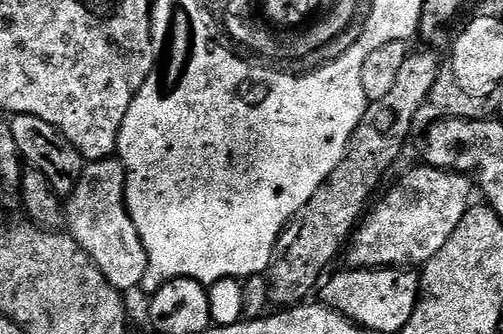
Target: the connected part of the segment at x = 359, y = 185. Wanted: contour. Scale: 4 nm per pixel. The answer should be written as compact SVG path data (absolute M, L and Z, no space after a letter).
M413 50L409 54L390 93L386 93L382 101L369 103L358 129L354 129L350 137L344 160L334 169L320 192L284 228L266 272L270 297L272 303L278 305L277 308L299 307L309 298L307 295L312 290L313 294L321 286L325 278L324 270L335 261L339 251L341 254L345 250L350 236L361 222L369 206L368 198L375 193L384 174L403 153L404 142L408 134L414 131L414 117L426 101L430 89L434 89L434 81L438 81L441 66L442 59L432 51Z

